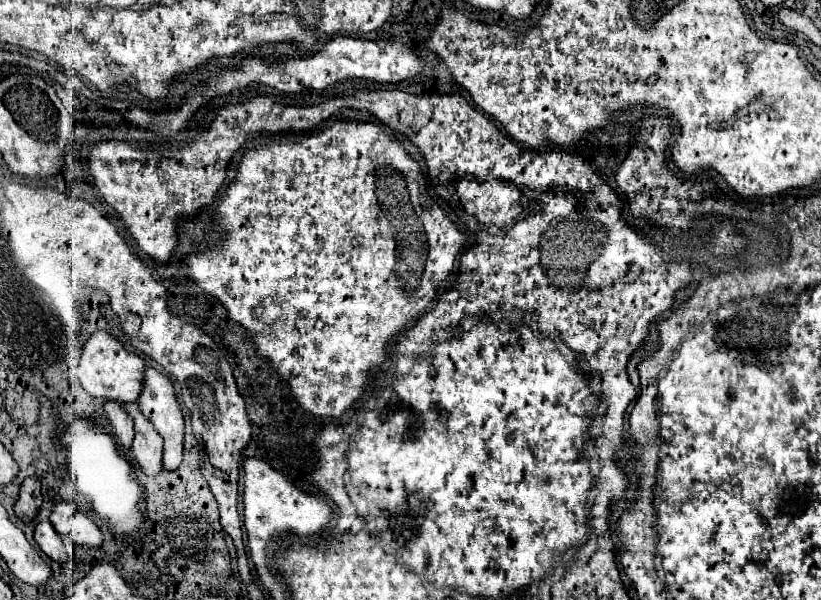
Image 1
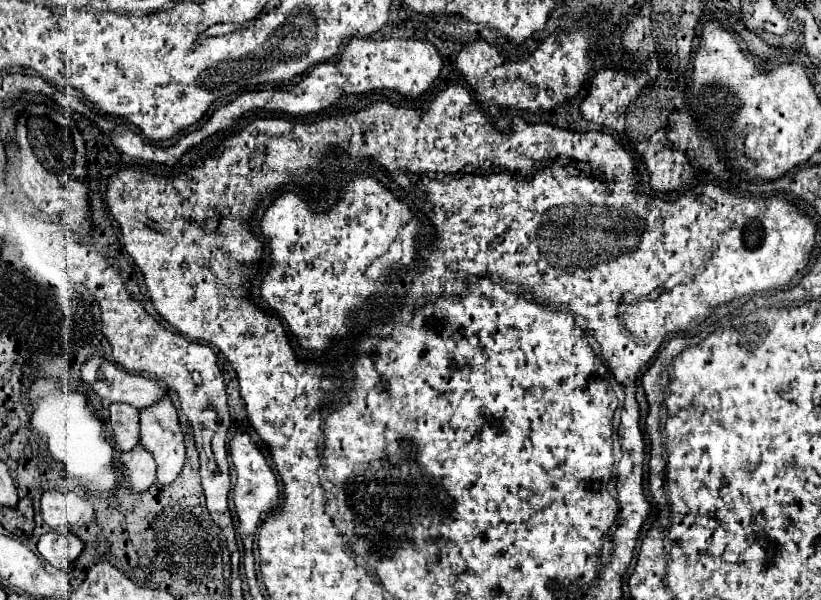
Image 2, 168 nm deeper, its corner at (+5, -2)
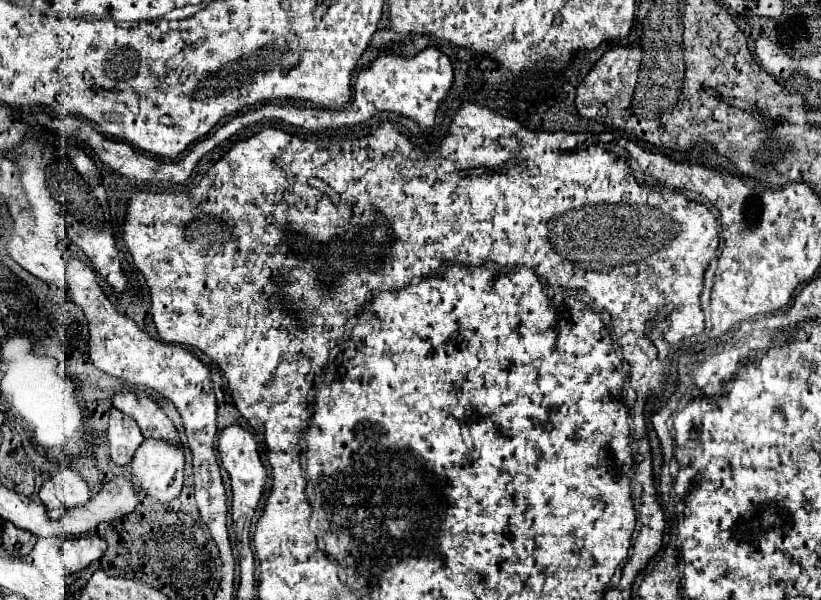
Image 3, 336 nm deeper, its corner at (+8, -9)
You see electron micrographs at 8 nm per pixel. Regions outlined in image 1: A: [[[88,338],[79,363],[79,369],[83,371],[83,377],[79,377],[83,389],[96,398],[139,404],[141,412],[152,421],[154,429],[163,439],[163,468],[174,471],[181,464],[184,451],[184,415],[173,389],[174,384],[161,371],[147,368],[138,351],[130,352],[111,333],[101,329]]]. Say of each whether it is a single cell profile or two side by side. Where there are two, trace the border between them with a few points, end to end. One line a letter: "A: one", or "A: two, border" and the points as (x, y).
A: two, border (146, 367), (141, 374), (141, 388), (135, 401), (136, 403)

